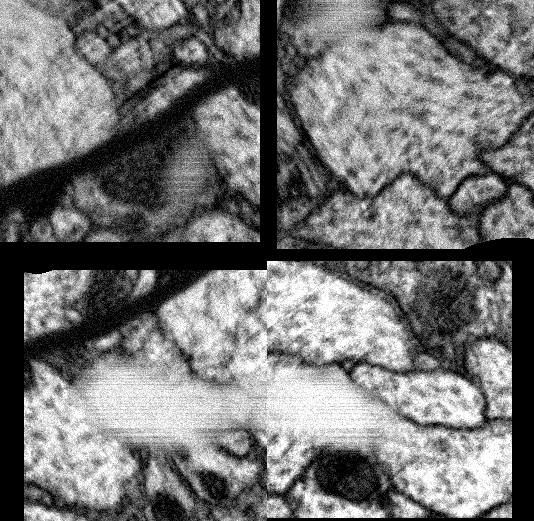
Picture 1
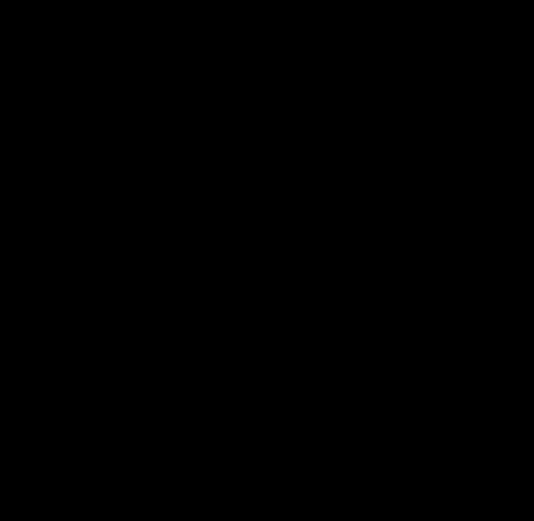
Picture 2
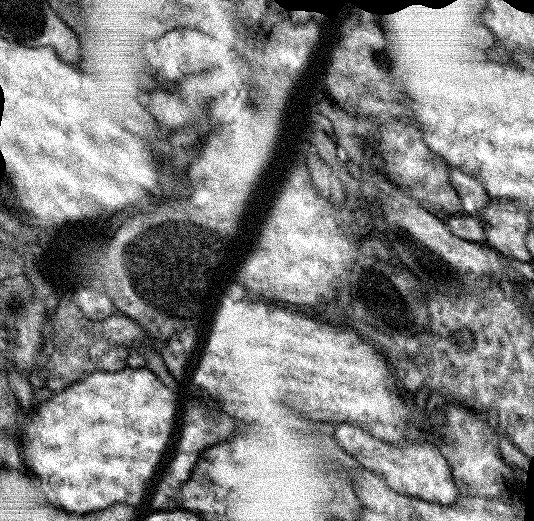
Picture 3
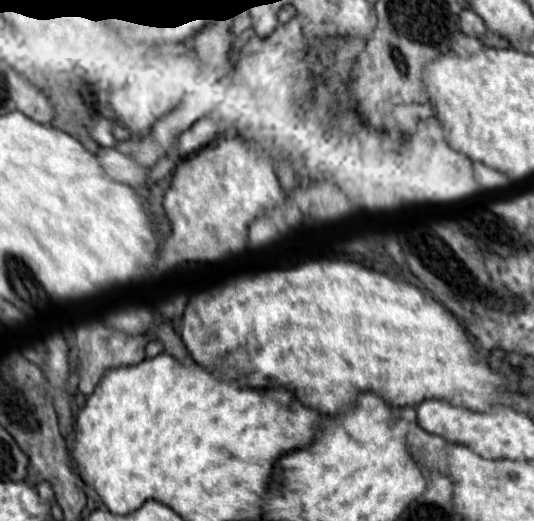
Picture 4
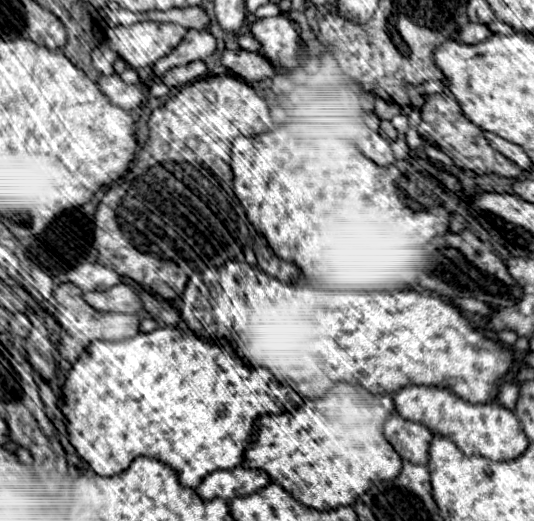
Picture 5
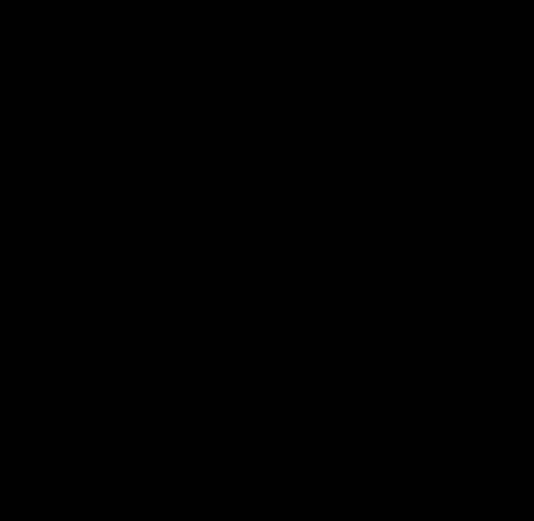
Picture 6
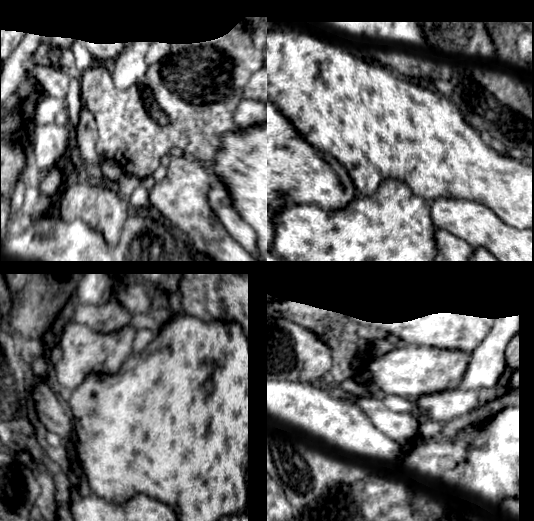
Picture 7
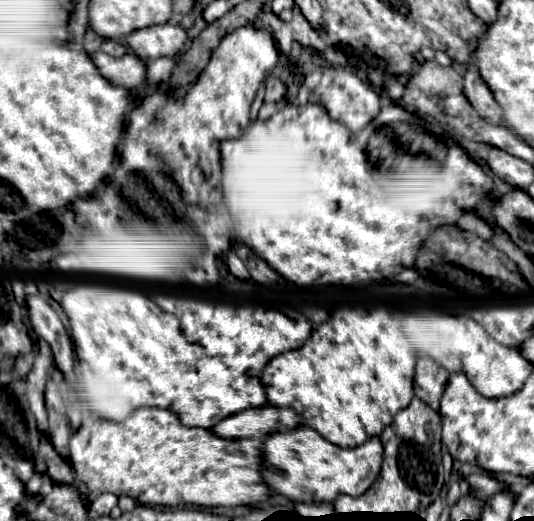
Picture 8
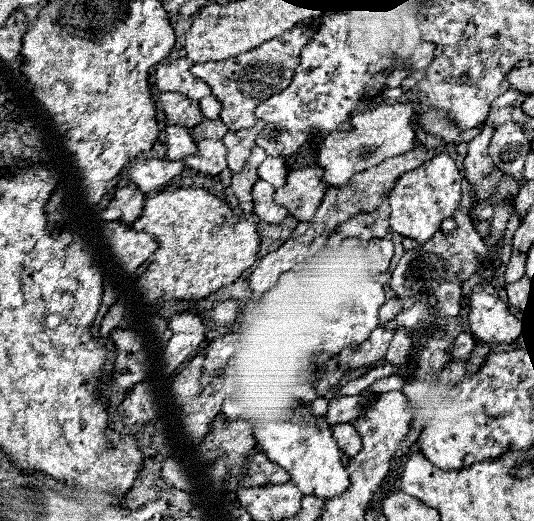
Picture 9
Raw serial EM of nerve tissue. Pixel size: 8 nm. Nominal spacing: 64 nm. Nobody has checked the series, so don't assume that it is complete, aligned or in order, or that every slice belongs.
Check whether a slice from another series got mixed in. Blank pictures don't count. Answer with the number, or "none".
9

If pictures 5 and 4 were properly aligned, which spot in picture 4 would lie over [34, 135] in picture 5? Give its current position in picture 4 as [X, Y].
[52, 213]

